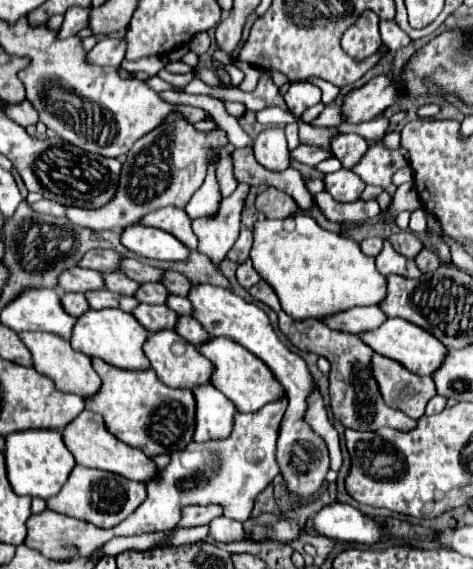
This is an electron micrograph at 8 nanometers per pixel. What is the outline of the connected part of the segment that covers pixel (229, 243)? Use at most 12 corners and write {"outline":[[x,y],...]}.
{"outline":[[248,184],[222,198],[216,216],[192,220],[198,252],[216,266],[240,234]]}

